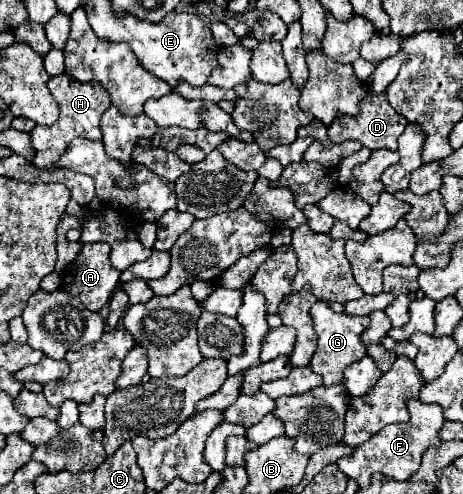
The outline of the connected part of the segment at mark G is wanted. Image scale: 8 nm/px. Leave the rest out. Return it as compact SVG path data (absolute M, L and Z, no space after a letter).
M317 301L311 307L311 319L317 333L317 349L313 353L313 359L309 367L323 377L323 385L335 385L343 379L343 369L355 361L359 361L365 355L365 347L359 341L361 331L369 325L369 317L351 317L345 313L335 313L329 309L327 303Z

